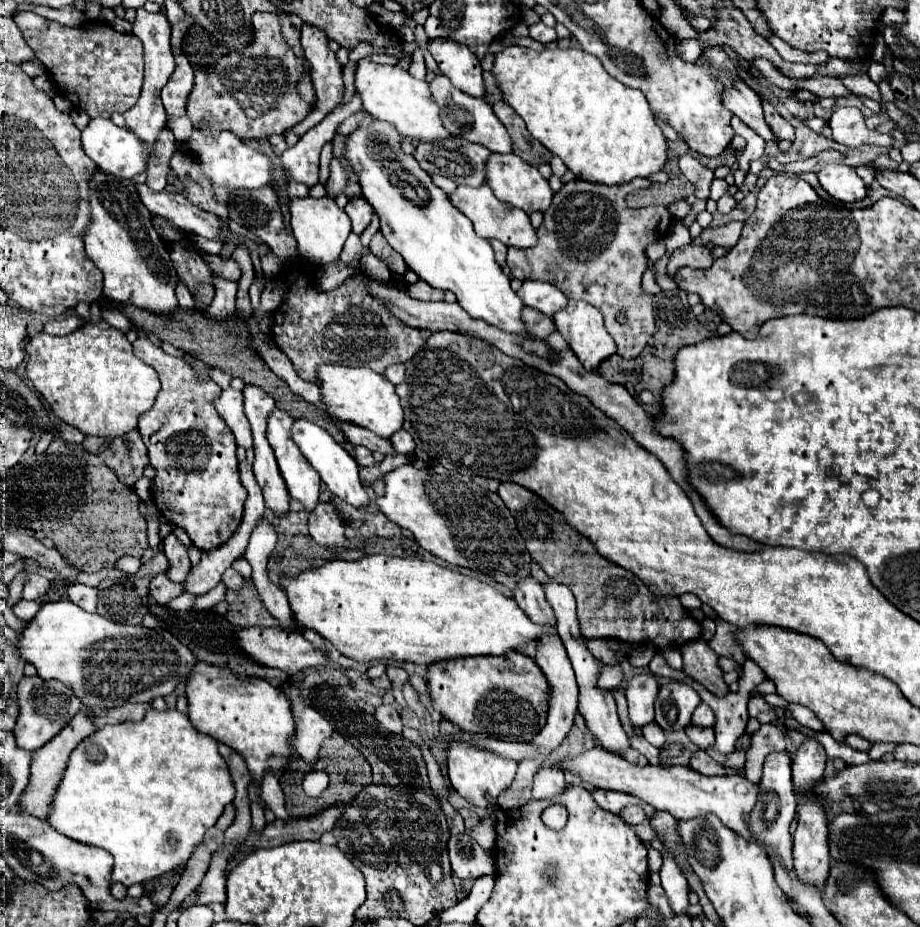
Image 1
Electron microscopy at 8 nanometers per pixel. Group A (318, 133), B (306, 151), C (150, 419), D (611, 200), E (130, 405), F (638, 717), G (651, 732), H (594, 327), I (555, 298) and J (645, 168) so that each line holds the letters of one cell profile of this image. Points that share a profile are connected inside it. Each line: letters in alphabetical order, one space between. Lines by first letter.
A B
C
D
E
F
G
H
I
J

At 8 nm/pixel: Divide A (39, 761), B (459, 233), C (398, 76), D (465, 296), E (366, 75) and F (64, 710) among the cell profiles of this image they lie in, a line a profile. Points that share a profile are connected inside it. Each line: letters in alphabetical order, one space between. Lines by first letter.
A
B D
C E
F

